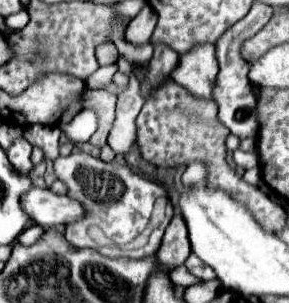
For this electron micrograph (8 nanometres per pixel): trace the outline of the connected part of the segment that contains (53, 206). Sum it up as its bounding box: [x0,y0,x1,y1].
[20,186,84,228]

